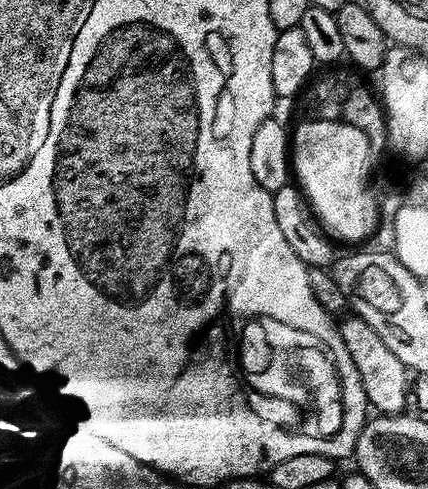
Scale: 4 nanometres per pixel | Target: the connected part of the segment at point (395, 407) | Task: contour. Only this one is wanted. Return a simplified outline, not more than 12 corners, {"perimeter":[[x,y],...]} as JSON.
{"perimeter":[[355,314],[338,324],[369,405],[403,413],[409,369]]}

